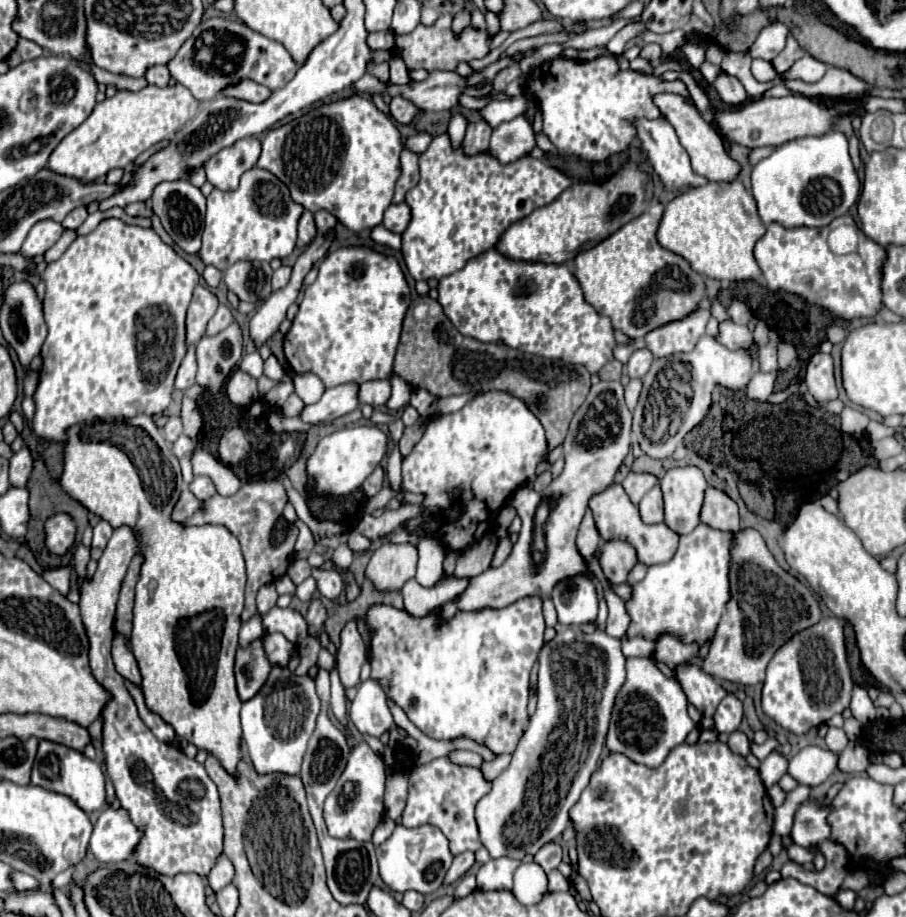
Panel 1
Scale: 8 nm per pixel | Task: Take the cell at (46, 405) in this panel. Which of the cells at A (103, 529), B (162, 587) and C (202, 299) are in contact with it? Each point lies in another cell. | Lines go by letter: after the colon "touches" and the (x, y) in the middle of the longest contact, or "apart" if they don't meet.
A: apart
B: touches (71, 427)
C: touches (185, 314)

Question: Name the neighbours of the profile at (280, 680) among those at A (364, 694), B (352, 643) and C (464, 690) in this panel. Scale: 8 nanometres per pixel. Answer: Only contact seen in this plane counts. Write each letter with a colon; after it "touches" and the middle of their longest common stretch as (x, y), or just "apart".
A: apart
B: apart
C: apart

